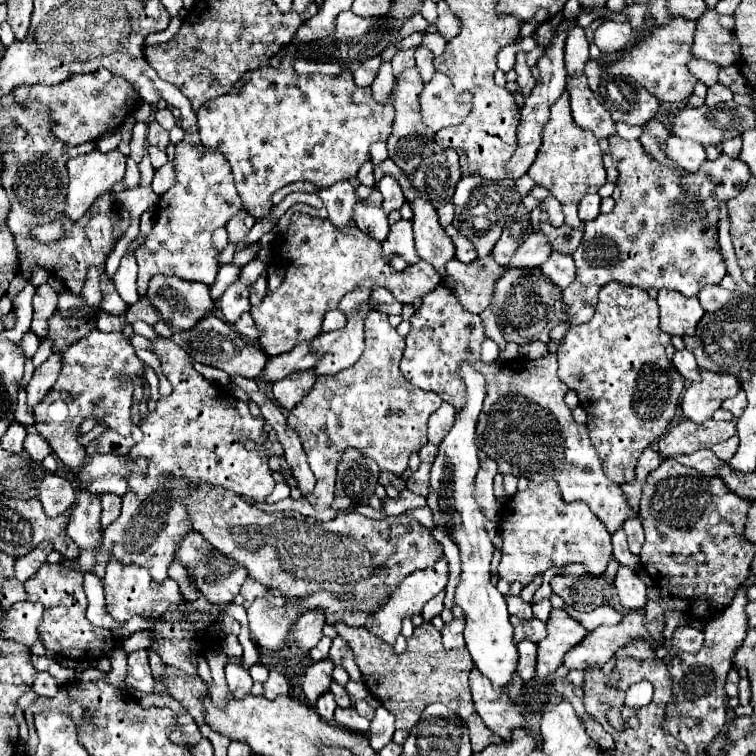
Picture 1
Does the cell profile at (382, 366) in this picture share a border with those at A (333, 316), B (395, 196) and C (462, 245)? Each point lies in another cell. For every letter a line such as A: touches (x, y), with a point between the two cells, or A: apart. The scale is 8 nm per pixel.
A: apart
B: apart
C: apart

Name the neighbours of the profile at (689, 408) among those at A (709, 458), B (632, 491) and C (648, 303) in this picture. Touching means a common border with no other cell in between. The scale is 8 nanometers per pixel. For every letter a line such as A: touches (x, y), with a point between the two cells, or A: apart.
A: apart
B: apart
C: touches (680, 397)

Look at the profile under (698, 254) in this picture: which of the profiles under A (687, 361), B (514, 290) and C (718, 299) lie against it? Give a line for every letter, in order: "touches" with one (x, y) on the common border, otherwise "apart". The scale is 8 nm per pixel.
A: apart
B: touches (566, 305)
C: touches (705, 285)

